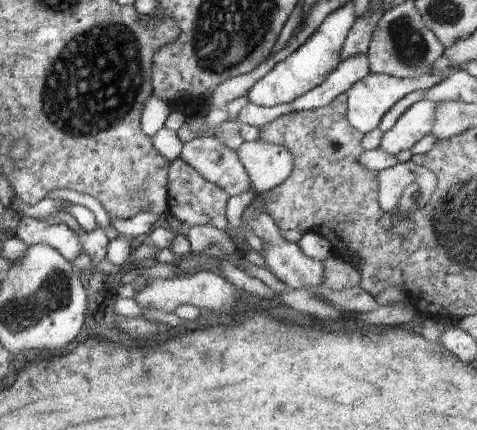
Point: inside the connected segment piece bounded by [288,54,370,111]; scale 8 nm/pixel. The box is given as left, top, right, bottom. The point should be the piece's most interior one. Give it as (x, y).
(354, 69)

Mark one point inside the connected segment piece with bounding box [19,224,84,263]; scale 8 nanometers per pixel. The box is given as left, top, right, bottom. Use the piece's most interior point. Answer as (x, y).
(61, 237)

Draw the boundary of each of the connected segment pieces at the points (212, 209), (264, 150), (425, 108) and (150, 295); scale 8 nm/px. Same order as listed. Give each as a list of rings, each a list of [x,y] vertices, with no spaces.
[[[180,158],[172,162],[168,176],[169,213],[181,223],[190,227],[209,225],[219,230],[227,229],[226,209],[230,196],[216,184],[207,182],[194,168]]]
[[[262,139],[246,141],[236,154],[256,193],[266,193],[282,185],[294,169],[291,151],[279,143]]]
[[[424,99],[410,106],[396,125],[383,134],[379,148],[385,154],[396,157],[400,152],[411,149],[424,136],[430,135],[438,103]]]
[[[200,270],[194,276],[185,275],[175,279],[154,279],[149,286],[142,288],[133,300],[140,307],[153,307],[166,313],[175,313],[180,304],[188,304],[203,311],[212,309],[235,314],[234,305],[238,304],[235,302],[243,295],[241,290],[231,284],[229,278],[218,276],[214,272]]]

